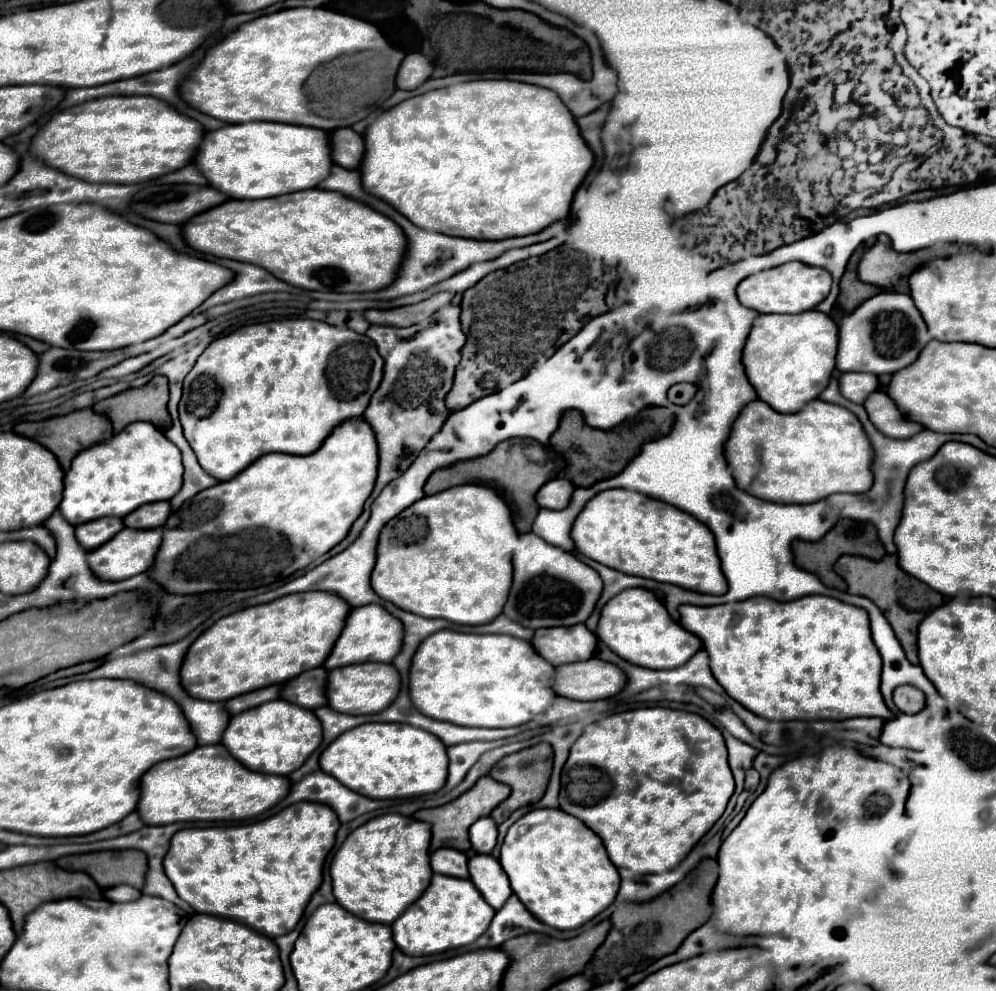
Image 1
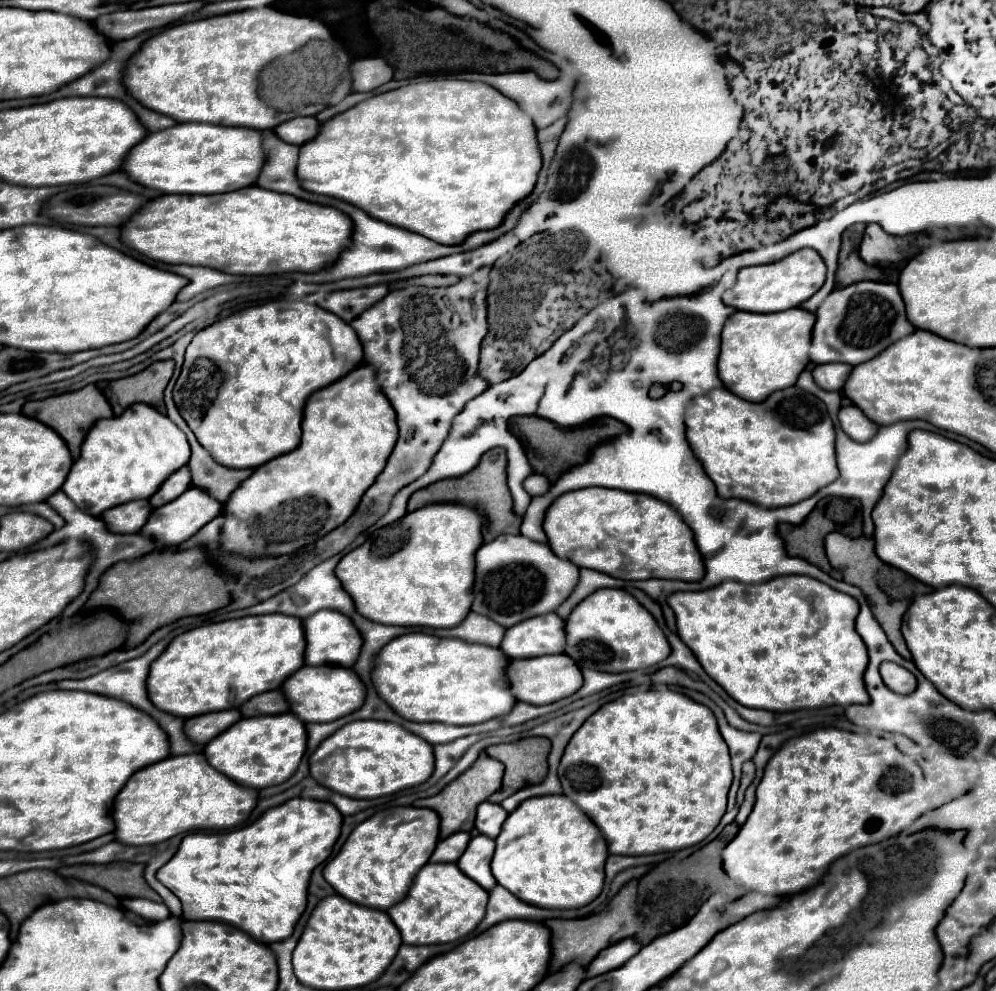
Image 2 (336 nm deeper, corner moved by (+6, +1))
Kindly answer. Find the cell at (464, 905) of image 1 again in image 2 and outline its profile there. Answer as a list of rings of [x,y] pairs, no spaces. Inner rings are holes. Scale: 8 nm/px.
[[[425,864],[405,900],[387,910],[405,944],[445,944],[471,934],[485,916],[487,890],[465,876],[457,864]]]

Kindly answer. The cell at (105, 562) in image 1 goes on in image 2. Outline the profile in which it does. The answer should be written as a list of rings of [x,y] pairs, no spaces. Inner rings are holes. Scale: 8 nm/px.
[[[189,488],[171,504],[155,508],[147,524],[141,528],[141,532],[145,532],[145,536],[157,536],[157,540],[161,540],[161,548],[173,548],[189,540],[199,528],[203,528],[207,522],[219,516],[219,512],[221,512],[221,504],[217,500],[213,500],[207,492],[201,492],[199,488]]]

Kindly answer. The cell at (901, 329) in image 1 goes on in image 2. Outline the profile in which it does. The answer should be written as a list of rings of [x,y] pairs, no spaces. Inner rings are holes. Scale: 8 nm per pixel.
[[[857,282],[847,288],[833,290],[817,308],[815,316],[817,322],[813,326],[813,342],[809,350],[811,360],[815,364],[829,364],[829,362],[845,362],[851,366],[863,364],[879,356],[885,348],[889,348],[897,340],[913,334],[915,330],[905,316],[905,304],[897,284],[885,284],[885,282]],[[865,318],[869,318],[869,322],[865,322]],[[871,332],[873,332],[873,342],[865,342],[871,340],[865,338],[871,336]]]

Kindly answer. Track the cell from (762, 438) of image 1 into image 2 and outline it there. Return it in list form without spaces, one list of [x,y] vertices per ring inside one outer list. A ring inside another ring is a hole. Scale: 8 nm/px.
[[[791,386],[779,392],[773,392],[763,402],[747,402],[733,392],[719,388],[707,392],[705,396],[693,398],[685,412],[687,440],[701,460],[707,476],[717,486],[717,494],[723,498],[743,498],[763,508],[779,508],[797,504],[807,500],[817,492],[817,488],[825,488],[837,480],[837,462],[835,462],[835,428],[829,418],[829,412],[817,396],[801,390],[799,386]]]

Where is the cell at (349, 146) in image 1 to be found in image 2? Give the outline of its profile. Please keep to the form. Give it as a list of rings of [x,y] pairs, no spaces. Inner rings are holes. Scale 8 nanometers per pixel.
[[[293,118],[281,126],[275,128],[275,134],[279,134],[279,138],[287,144],[297,144],[303,146],[305,142],[313,140],[319,134],[321,124],[317,122],[317,118]]]

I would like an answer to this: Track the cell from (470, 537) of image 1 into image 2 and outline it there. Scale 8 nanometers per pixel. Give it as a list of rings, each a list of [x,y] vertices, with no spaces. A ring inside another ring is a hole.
[[[429,504],[377,530],[367,542],[341,558],[335,574],[351,594],[357,612],[373,622],[453,628],[465,620],[473,604],[473,556],[483,544],[481,526],[483,518],[465,504]]]

